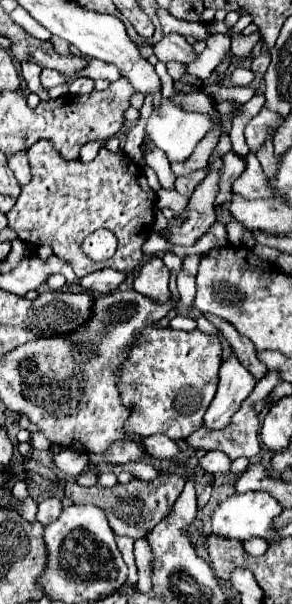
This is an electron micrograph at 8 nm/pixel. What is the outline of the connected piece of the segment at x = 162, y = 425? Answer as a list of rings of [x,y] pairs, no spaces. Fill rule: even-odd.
[[[158,325],[144,329],[142,337],[130,347],[126,365],[118,369],[122,405],[134,407],[126,419],[126,433],[140,437],[162,433],[180,441],[200,429],[202,417],[216,393],[220,363],[222,347],[218,337],[210,337],[198,329],[190,333]]]

